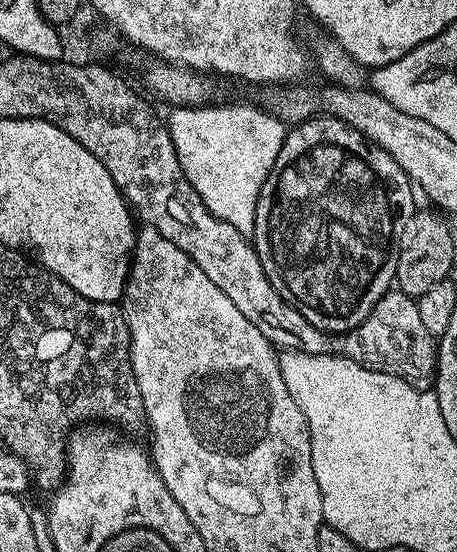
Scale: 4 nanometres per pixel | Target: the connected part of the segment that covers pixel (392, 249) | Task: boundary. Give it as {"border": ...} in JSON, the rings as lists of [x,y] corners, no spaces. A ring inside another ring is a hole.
{"border":[[[317,115],[293,124],[284,134],[282,151],[262,187],[256,212],[256,254],[274,291],[322,331],[357,329],[378,299],[393,288],[402,231],[418,209],[412,193],[414,186],[402,167],[342,119]]]}

